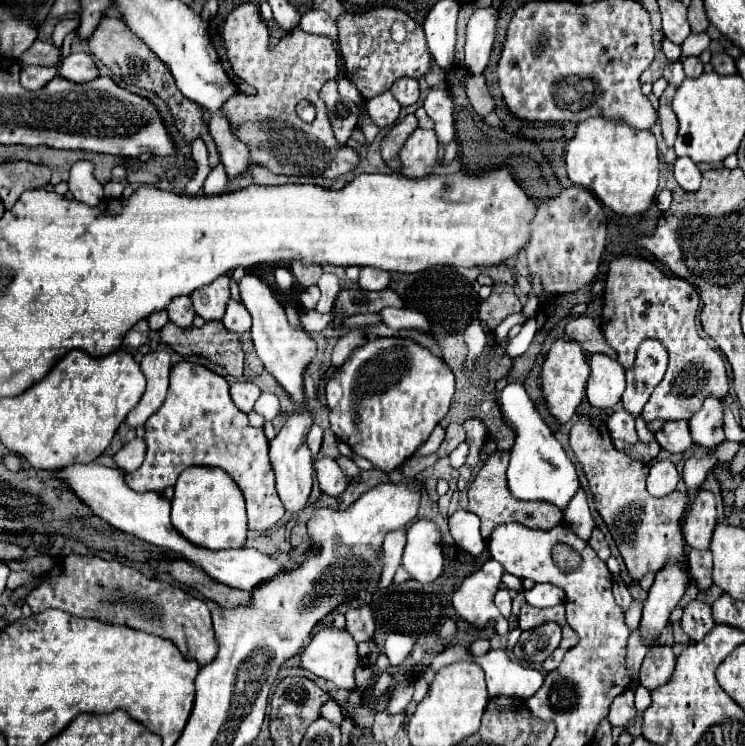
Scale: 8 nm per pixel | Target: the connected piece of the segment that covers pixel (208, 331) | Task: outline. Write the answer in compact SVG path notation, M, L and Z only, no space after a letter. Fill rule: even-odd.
M168 321L162 331L160 331L160 339L170 345L178 355L200 355L206 357L208 361L212 361L214 365L220 365L228 371L228 375L232 377L242 377L242 361L244 361L244 353L240 349L240 341L238 335L232 331L226 331L226 327L220 321L208 321L204 327L176 327L172 321Z

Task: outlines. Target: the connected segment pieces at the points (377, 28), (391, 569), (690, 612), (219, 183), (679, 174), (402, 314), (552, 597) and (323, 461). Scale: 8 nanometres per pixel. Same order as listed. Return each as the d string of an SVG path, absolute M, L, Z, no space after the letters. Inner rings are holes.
M382 5L372 7L360 13L342 13L338 19L338 47L344 59L346 77L356 85L360 95L364 99L372 99L392 87L392 83L400 77L422 77L430 69L430 51L426 47L424 31L422 27L404 11L398 11L394 7ZM394 21L400 21L406 25L406 41L394 43L390 37L390 27Z
M406 527L388 531L388 535L384 539L384 569L382 569L380 583L378 583L376 591L384 591L392 583L392 577L402 561L404 545L406 545Z
M690 601L684 607L684 615L680 623L684 633L694 641L700 641L716 625L712 619L712 609L704 601Z
M220 163L216 169L210 171L202 189L204 189L204 195L216 195L216 193L224 193L224 187L226 187L226 173Z
M678 157L676 159L674 177L676 177L678 185L686 191L696 191L700 187L700 181L702 181L702 173L700 173L698 165L688 157Z
M388 307L382 313L382 319L392 329L418 329L422 333L432 333L428 317L416 309L396 309Z
M536 583L530 591L524 591L526 601L532 607L554 607L564 601L564 589L552 585L552 583Z
M316 457L314 459L314 469L316 469L316 479L320 489L330 495L330 497L338 497L340 493L346 491L348 481L342 473L342 469L338 467L338 463L330 457Z

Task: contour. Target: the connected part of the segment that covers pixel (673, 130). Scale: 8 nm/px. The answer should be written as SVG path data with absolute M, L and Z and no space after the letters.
M668 85L668 87L664 89L664 93L660 95L660 107L658 107L662 133L664 133L664 139L666 139L668 145L674 145L674 139L676 139L676 133L678 133L678 119L676 119L676 113L672 111L674 91L676 91L676 87Z

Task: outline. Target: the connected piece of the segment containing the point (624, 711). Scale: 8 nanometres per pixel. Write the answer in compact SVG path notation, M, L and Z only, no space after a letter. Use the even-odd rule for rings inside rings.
M628 689L624 695L616 697L616 701L610 707L608 721L616 721L616 727L626 729L626 725L636 717L636 707L634 707L634 691Z

